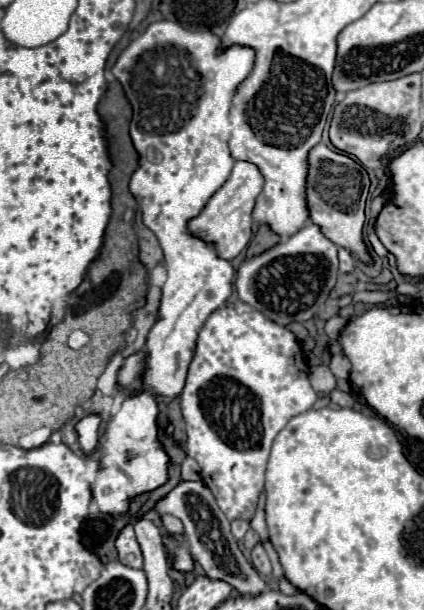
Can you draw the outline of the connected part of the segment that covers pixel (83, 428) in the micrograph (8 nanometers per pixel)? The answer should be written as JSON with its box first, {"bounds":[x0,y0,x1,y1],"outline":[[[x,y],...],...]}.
{"bounds":[77,416,99,452],"outline":[[[85,416],[81,422],[77,422],[77,434],[79,434],[79,444],[85,452],[91,452],[97,446],[99,438],[99,416]]]}

